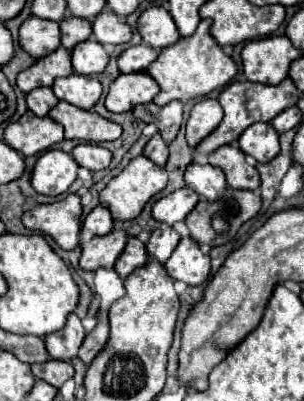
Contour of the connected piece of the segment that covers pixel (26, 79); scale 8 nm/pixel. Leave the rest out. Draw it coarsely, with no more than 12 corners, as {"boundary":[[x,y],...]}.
{"boundary":[[58,48],[22,70],[22,92],[72,74],[70,50]]}

